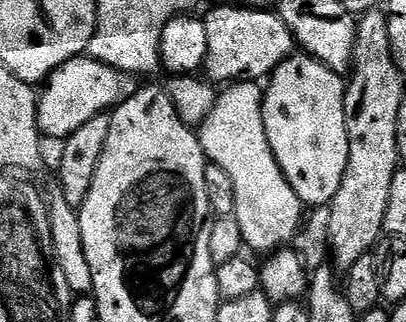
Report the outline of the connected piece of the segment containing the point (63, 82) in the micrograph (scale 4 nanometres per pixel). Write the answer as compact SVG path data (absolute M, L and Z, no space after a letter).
M89 55L67 59L47 79L37 99L39 132L44 138L62 141L91 121L93 117L112 110L138 90L136 76L127 71L113 69Z

